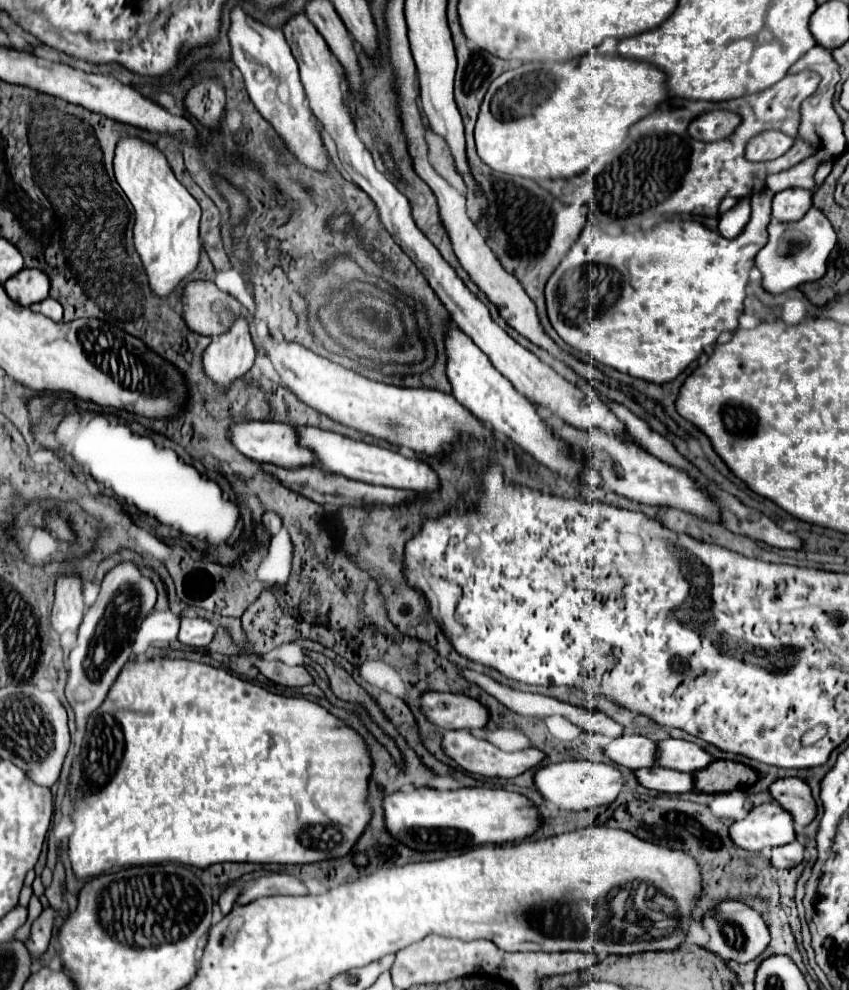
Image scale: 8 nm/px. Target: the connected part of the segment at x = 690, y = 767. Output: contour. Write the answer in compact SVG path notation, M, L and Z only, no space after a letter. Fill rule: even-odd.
M667 739L659 743L659 761L657 765L679 769L683 773L697 773L699 769L711 765L715 757L701 749L697 743L685 739Z

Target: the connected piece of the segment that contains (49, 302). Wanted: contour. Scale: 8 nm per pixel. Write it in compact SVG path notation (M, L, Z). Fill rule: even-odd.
M47 297L47 299L39 301L39 303L33 303L31 309L37 311L37 313L43 313L45 317L49 317L53 321L61 321L63 319L63 307L55 299L51 299L51 297Z

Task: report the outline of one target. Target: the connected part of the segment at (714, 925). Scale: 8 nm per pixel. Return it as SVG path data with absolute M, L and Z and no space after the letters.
M737 901L719 903L717 909L705 917L705 931L711 935L711 943L709 943L711 951L725 961L737 961L737 963L755 961L771 941L769 929L761 919L761 915L749 909L749 905Z

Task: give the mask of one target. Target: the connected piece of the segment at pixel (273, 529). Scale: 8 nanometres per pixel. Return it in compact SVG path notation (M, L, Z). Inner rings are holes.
M265 511L265 515L263 515L263 525L265 525L265 529L271 533L271 535L275 535L279 529L281 529L281 517L275 513L275 511Z

